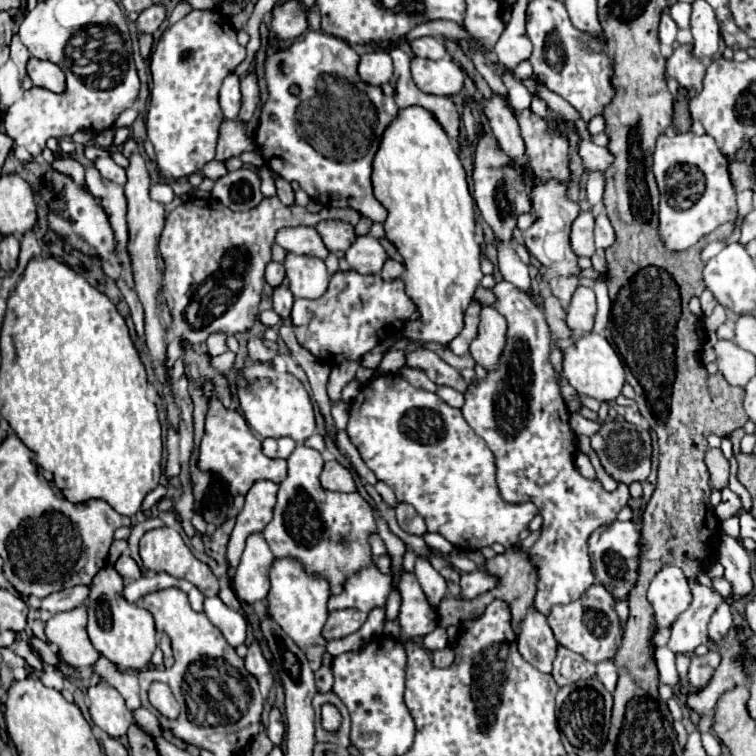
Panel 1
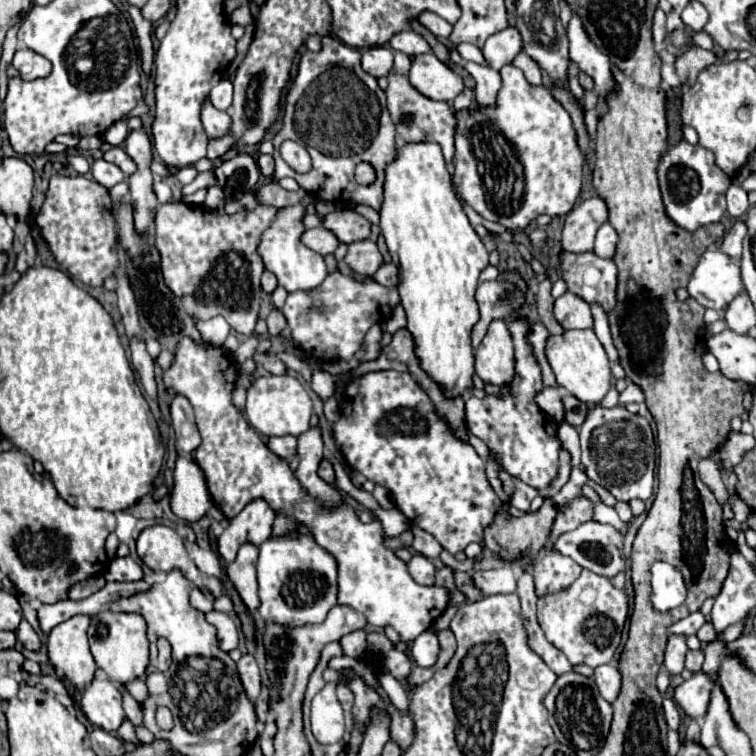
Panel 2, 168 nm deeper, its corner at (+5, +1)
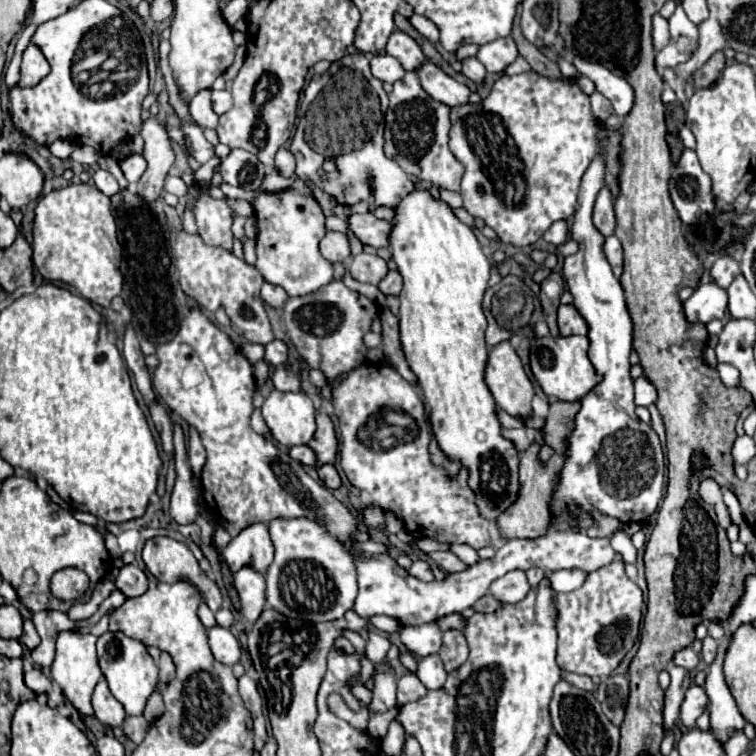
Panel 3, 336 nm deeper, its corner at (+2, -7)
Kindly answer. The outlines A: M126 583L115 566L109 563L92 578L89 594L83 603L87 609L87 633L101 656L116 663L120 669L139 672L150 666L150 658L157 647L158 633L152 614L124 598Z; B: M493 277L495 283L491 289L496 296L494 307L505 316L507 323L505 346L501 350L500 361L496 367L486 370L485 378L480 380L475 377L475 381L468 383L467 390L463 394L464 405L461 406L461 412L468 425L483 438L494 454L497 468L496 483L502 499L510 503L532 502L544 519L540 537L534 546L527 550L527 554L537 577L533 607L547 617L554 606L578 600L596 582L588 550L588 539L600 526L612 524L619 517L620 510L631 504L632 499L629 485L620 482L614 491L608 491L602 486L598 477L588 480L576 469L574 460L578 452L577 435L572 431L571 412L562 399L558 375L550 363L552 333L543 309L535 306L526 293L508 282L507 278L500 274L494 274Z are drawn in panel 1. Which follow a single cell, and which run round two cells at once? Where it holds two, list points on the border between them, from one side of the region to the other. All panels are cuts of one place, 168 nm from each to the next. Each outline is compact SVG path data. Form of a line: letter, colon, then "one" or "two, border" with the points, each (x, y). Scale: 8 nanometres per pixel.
A: one
B: one

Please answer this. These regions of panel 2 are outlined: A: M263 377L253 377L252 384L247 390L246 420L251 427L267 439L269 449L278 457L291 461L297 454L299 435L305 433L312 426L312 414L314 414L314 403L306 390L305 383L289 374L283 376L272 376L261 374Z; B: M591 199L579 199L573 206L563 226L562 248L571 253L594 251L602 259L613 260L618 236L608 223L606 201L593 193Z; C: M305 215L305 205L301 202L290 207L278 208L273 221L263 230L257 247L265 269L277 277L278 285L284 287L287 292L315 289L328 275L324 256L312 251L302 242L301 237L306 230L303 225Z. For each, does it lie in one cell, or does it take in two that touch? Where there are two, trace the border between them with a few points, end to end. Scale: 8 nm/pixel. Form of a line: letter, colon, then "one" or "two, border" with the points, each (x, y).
A: two, border (297, 438), (292, 434), (284, 434), (270, 436), (267, 439)
B: two, border (607, 222), (596, 231), (592, 250)
C: one

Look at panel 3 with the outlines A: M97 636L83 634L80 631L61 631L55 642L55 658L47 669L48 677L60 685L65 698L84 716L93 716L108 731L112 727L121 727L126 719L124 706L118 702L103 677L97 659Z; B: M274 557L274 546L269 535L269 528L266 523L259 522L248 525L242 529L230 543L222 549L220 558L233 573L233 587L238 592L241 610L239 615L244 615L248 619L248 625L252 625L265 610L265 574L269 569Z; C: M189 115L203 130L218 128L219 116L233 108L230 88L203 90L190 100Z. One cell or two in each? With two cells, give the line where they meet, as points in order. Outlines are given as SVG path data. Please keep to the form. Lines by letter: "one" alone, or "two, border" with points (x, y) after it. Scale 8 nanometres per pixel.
A: two, border (102, 676), (97, 681), (90, 697), (93, 715)
B: two, border (233, 573), (244, 564), (249, 564), (264, 574)
C: two, border (211, 90), (211, 108), (218, 116)

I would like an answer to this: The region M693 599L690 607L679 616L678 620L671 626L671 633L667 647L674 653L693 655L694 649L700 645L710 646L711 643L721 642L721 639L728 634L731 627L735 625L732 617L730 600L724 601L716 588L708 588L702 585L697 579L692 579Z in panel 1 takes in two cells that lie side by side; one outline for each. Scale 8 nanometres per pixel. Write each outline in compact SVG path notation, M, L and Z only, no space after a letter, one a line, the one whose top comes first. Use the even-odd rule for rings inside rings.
M692 579L691 591L693 594L692 603L671 626L667 642L669 650L684 655L693 655L697 646L710 646L707 624L716 608L725 602L716 588L708 588L697 579Z
M730 600L722 602L710 617L709 624L707 624L707 634L711 643L715 643L715 640L720 643L721 639L735 625L730 604Z

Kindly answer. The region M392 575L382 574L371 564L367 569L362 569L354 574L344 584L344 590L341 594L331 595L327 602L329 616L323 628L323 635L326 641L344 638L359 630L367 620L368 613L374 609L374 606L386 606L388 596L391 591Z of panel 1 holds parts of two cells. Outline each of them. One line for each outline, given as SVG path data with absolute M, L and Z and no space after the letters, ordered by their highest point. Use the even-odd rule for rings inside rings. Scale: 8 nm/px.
M371 564L354 574L344 584L341 594L331 595L327 602L329 613L354 608L369 613L374 606L386 606L391 591L392 575L382 574Z
M354 608L334 610L334 612L329 613L323 628L324 638L326 638L326 641L330 641L349 636L364 625L367 616L367 612Z

